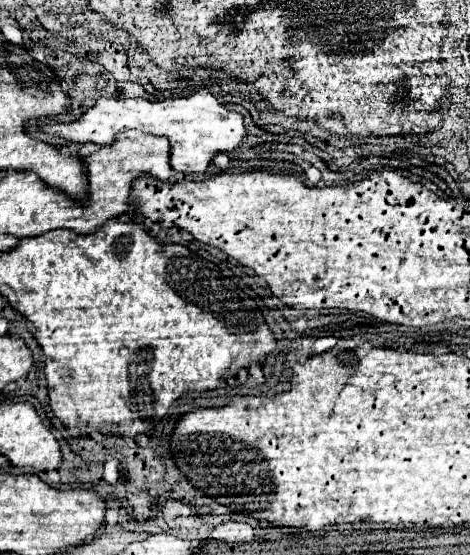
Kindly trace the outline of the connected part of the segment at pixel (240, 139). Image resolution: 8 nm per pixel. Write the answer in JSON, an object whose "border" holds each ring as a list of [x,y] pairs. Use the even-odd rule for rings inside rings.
{"border":[[[199,90],[187,98],[167,98],[163,102],[153,102],[147,98],[101,98],[89,108],[77,122],[45,122],[41,126],[49,134],[57,134],[69,142],[93,142],[93,144],[113,144],[117,134],[127,130],[141,130],[153,136],[165,136],[171,142],[171,166],[177,172],[205,172],[215,154],[235,152],[245,140],[247,130],[241,122],[239,112],[229,110],[219,104],[215,96],[207,90]]]}

